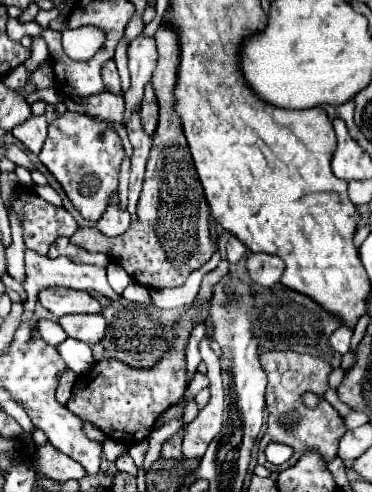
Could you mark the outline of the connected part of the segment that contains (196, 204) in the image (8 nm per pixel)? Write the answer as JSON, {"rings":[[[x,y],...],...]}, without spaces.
{"rings":[[[161,26],[155,32],[155,42],[159,50],[159,62],[153,72],[151,84],[159,102],[159,124],[153,134],[153,146],[147,162],[145,184],[137,204],[139,218],[131,222],[129,230],[117,238],[105,238],[95,226],[79,228],[71,236],[71,242],[83,246],[91,252],[107,254],[115,264],[123,266],[133,282],[139,282],[147,288],[175,288],[183,286],[187,276],[201,268],[217,250],[217,246],[209,238],[209,204],[205,202],[205,194],[201,190],[201,182],[197,178],[189,146],[185,142],[181,120],[173,114],[173,86],[177,74],[177,58],[179,44],[177,36]]]}

